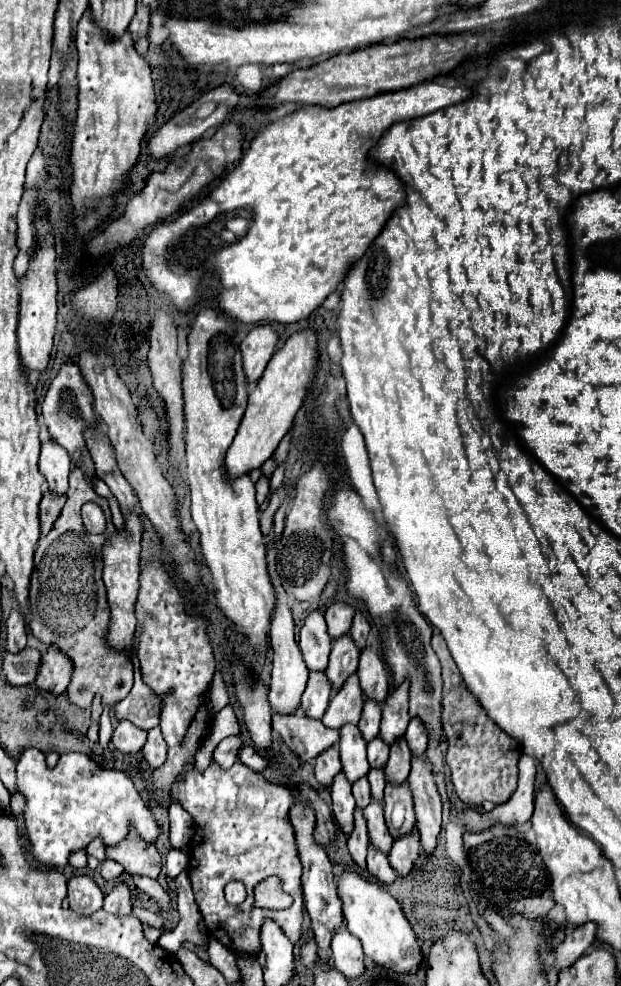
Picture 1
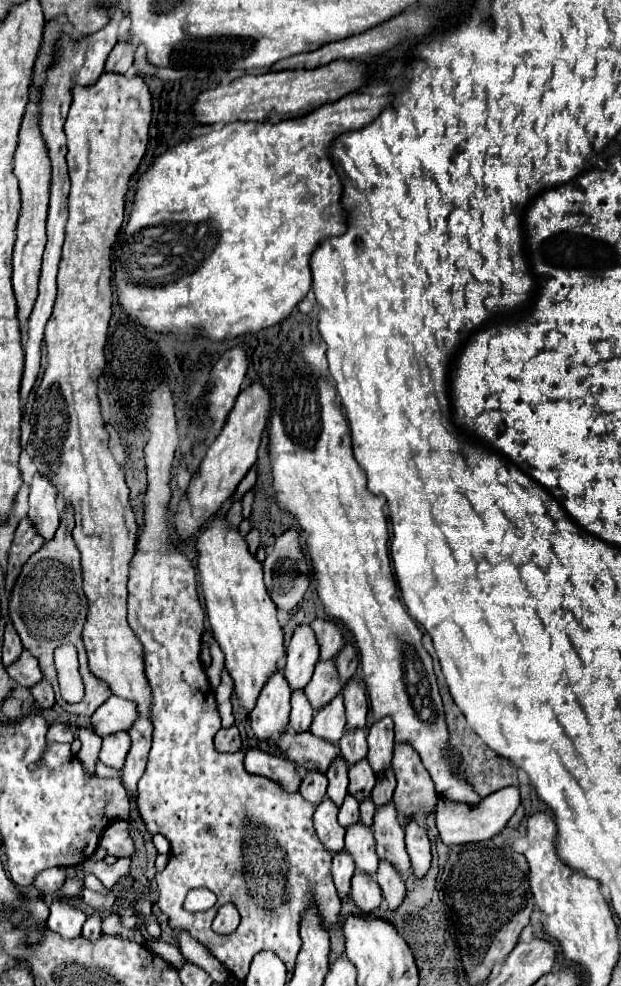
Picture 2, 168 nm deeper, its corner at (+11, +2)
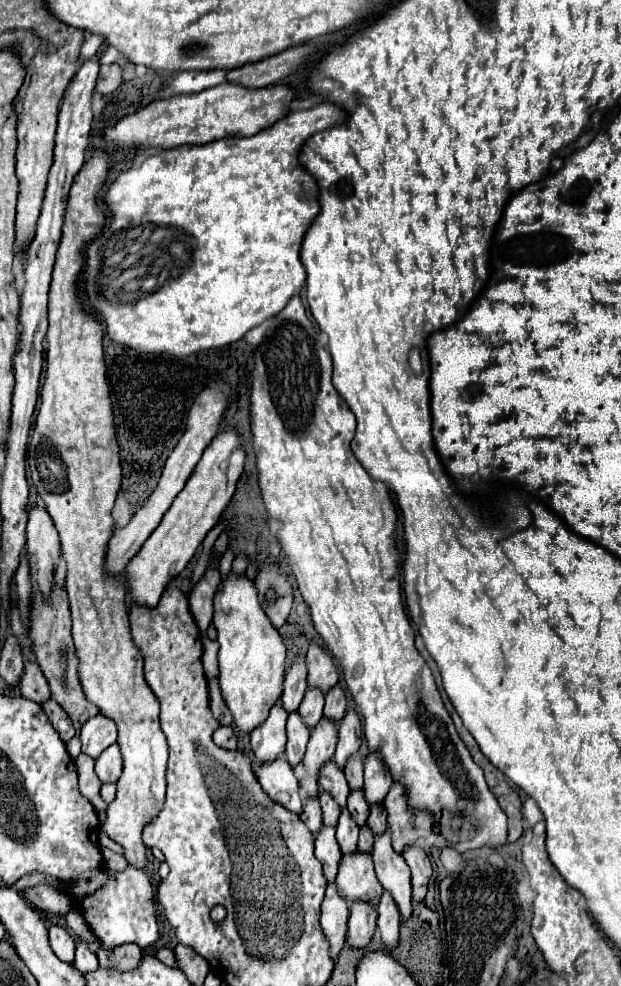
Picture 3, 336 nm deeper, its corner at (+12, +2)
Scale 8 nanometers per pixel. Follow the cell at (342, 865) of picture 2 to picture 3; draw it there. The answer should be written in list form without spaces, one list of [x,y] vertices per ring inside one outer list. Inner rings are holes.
[[[330,883],[328,889],[326,889],[326,897],[324,897],[324,901],[322,901],[320,927],[322,927],[322,931],[324,931],[324,935],[326,935],[328,943],[330,943],[330,957],[334,959],[334,963],[336,963],[336,959],[338,959],[342,947],[344,947],[344,941],[346,941],[346,923],[348,923],[348,913],[350,913],[348,907],[350,907],[348,901],[344,901],[344,899],[338,895],[334,883]]]

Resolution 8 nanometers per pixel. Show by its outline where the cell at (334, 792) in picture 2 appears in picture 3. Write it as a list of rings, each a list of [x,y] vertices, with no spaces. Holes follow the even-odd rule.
[[[320,793],[320,807],[322,807],[322,821],[326,827],[336,827],[340,807],[334,803],[334,799],[328,793]]]

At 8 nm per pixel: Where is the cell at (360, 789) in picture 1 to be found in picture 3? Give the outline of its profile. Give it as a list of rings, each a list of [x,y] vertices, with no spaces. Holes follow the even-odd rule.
[[[344,809],[336,827],[336,841],[340,845],[342,855],[354,853],[356,851],[356,841],[358,841],[358,825],[350,817],[350,813]]]

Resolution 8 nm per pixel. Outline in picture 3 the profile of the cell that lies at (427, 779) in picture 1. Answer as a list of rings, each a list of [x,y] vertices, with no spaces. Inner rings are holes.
[[[414,845],[408,847],[402,855],[412,869],[412,897],[416,903],[422,903],[426,897],[426,887],[428,887],[430,875],[432,875],[432,863],[430,863],[428,855]]]

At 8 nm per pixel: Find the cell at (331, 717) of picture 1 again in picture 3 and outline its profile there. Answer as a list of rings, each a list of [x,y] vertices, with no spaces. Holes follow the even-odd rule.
[[[322,719],[310,733],[308,749],[306,749],[306,755],[302,761],[304,769],[306,769],[306,775],[300,781],[304,795],[308,795],[308,797],[320,795],[318,773],[320,773],[320,767],[332,759],[336,743],[338,743],[338,725],[334,725],[334,721],[330,721],[330,719]]]

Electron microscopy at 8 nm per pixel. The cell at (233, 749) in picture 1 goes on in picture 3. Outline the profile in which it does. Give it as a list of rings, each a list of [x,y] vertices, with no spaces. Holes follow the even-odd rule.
[[[218,727],[214,731],[214,743],[222,749],[236,749],[236,737],[232,727]]]

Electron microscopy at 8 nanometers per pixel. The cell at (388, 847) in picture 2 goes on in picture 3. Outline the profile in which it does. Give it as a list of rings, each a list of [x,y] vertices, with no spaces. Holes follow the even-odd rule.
[[[390,831],[376,837],[372,859],[374,859],[374,865],[376,865],[378,881],[394,897],[394,903],[400,911],[400,919],[406,921],[412,915],[410,867],[404,861],[404,857],[392,849]]]

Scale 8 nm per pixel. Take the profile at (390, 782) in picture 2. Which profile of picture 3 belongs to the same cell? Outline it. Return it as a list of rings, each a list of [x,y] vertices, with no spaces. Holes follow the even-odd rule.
[[[374,805],[370,807],[370,817],[368,817],[368,827],[370,831],[374,831],[374,835],[382,835],[386,831],[386,811],[382,805]]]

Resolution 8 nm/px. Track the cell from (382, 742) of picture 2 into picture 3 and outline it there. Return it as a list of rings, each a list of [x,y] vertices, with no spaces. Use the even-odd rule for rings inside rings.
[[[370,753],[364,761],[364,793],[368,805],[382,805],[392,785],[390,771],[386,769],[382,757]]]

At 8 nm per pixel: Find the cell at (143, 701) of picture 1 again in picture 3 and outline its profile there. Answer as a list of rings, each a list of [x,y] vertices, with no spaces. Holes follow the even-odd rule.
[[[96,715],[88,719],[88,723],[80,731],[80,741],[82,741],[82,753],[90,755],[92,759],[98,759],[104,749],[116,743],[114,721],[104,715]]]

